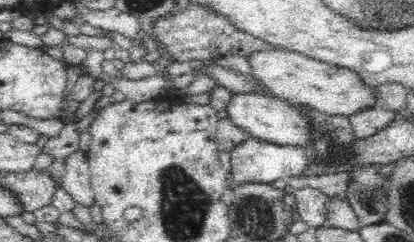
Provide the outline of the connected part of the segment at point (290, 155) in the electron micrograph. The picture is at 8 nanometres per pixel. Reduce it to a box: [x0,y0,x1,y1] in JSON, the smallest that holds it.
[230,137,311,186]

